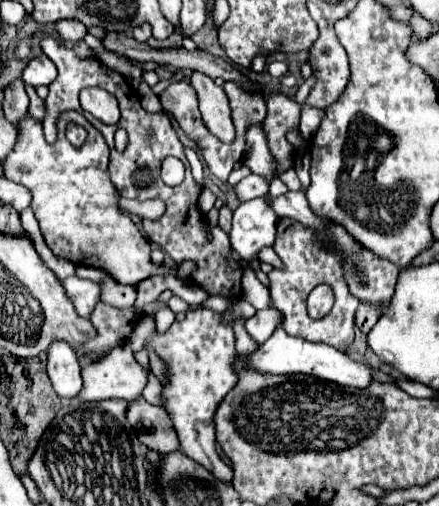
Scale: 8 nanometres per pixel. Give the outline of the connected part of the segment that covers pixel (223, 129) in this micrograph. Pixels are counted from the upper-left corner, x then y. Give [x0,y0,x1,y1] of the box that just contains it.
[190,71,234,141]

